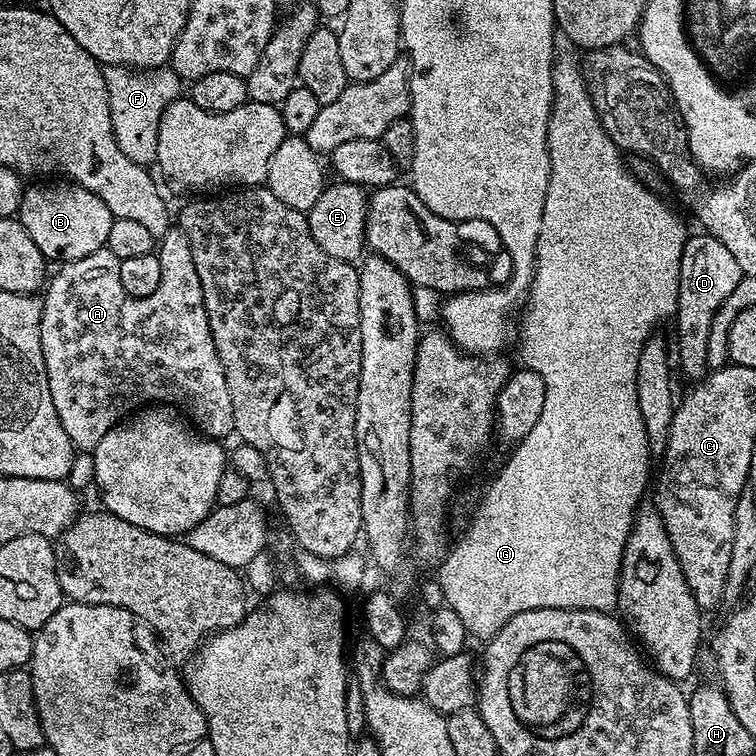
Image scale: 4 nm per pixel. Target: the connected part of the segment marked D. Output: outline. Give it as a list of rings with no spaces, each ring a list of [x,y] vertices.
[[[707,234],[689,235],[684,243],[680,259],[680,285],[678,286],[678,302],[676,303],[676,348],[680,351],[678,368],[689,376],[689,381],[704,379],[709,371],[706,362],[706,341],[710,338],[710,326],[714,322],[714,314],[730,298],[734,286],[738,286],[741,270],[734,254],[722,246],[717,236]]]

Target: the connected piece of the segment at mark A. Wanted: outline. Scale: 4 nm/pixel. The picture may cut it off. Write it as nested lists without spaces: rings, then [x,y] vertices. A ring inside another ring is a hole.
[[[179,226],[169,227],[168,233],[158,244],[158,255],[162,262],[162,282],[158,282],[158,290],[146,298],[130,298],[126,290],[116,283],[118,261],[111,255],[107,247],[99,248],[94,254],[86,254],[86,258],[69,260],[61,263],[60,268],[51,273],[42,292],[42,322],[40,337],[42,338],[42,358],[46,362],[46,378],[50,386],[50,398],[54,402],[54,410],[58,410],[58,422],[62,422],[62,430],[70,438],[73,449],[94,450],[98,442],[113,426],[120,423],[129,414],[137,411],[145,402],[167,404],[179,410],[203,435],[213,438],[232,436],[234,432],[234,406],[230,402],[230,390],[226,386],[226,374],[222,370],[222,362],[218,358],[218,350],[214,346],[214,338],[210,334],[210,322],[206,318],[206,306],[202,298],[202,282],[198,282],[198,270],[194,270],[194,254],[190,254],[190,238]]]

